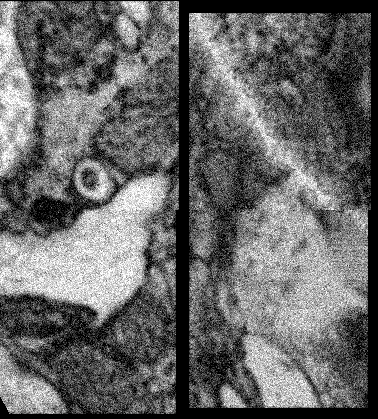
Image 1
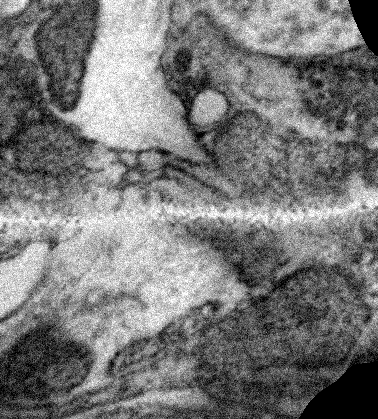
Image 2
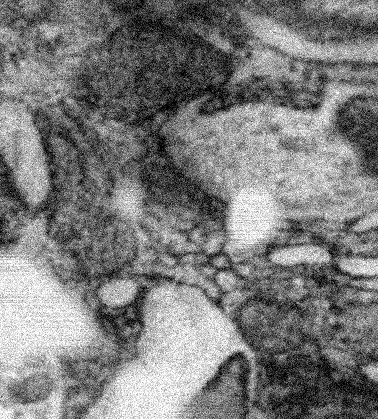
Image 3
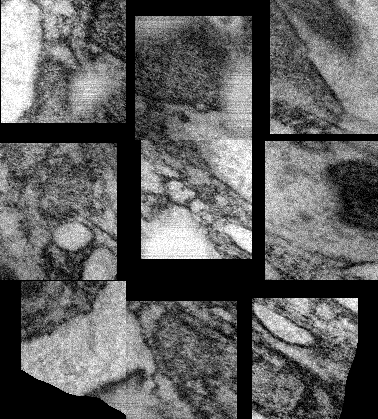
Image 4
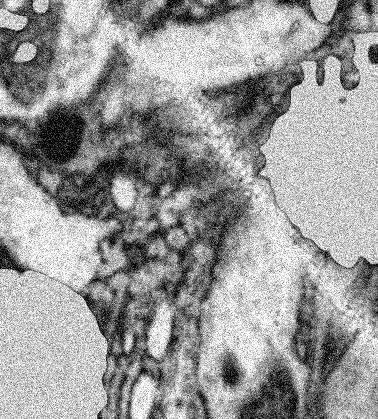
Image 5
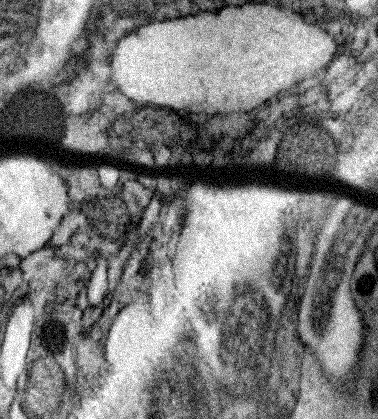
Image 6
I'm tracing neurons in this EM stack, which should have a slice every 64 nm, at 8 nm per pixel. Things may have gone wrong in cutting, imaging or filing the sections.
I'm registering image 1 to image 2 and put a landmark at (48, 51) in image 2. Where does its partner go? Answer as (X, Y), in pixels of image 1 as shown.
(41, 328)

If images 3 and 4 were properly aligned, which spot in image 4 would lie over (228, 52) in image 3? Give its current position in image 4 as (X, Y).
(277, 60)

